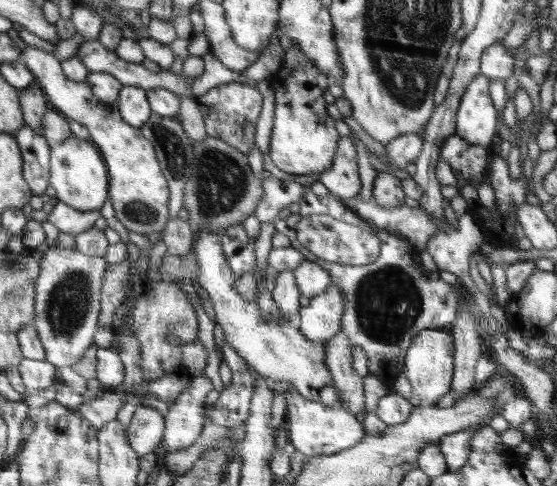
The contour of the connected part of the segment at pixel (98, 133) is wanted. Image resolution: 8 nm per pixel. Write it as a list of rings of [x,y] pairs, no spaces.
[[[27,46],[20,58],[26,67],[34,74],[35,83],[42,88],[45,99],[50,107],[54,107],[68,120],[74,120],[88,130],[92,141],[100,151],[104,151],[104,159],[108,159],[108,171],[112,171],[112,205],[115,215],[128,231],[139,234],[160,233],[168,221],[168,184],[157,160],[154,146],[142,135],[140,128],[134,128],[123,120],[117,102],[106,103],[100,100],[91,90],[91,86],[84,82],[68,79],[62,68],[62,61],[56,59],[52,53],[42,48]]]

